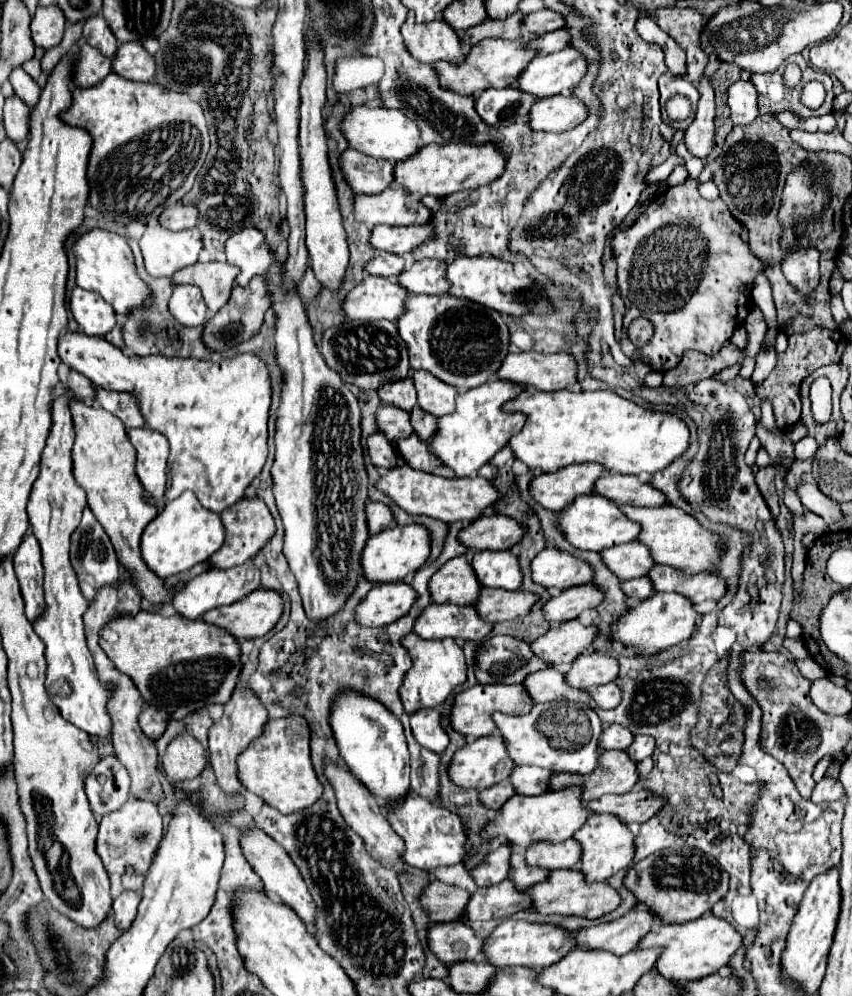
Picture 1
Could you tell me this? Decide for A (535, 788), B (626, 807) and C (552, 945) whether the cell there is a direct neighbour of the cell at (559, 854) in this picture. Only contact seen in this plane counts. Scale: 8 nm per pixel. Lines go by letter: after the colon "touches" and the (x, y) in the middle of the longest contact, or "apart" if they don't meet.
A: apart
B: apart
C: apart

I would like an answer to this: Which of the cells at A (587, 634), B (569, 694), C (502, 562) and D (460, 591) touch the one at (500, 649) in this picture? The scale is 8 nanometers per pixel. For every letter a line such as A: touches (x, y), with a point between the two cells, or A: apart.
A: touches (537, 656)
B: touches (535, 672)
C: apart
D: apart

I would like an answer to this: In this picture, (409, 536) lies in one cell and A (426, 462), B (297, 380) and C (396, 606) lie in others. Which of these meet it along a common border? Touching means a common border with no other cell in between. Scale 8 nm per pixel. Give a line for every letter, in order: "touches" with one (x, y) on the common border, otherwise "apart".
A: apart
B: touches (361, 554)
C: touches (388, 582)

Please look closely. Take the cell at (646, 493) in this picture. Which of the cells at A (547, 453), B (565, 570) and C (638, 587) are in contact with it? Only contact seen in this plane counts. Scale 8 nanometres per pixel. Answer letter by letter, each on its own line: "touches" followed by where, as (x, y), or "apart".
A: touches (628, 474)
B: apart
C: apart

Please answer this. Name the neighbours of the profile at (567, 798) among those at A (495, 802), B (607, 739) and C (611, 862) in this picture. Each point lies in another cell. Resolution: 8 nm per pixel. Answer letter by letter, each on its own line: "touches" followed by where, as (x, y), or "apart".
A: touches (508, 801)
B: apart
C: touches (581, 826)

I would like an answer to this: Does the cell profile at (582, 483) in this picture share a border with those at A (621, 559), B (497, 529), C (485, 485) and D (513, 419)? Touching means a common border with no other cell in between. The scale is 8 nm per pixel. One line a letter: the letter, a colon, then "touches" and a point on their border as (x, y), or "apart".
A: apart
B: apart
C: apart
D: apart

